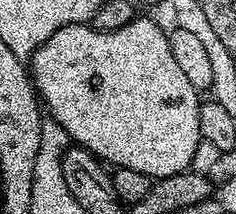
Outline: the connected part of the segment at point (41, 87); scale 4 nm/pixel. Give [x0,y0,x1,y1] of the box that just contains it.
[29,17,201,180]

